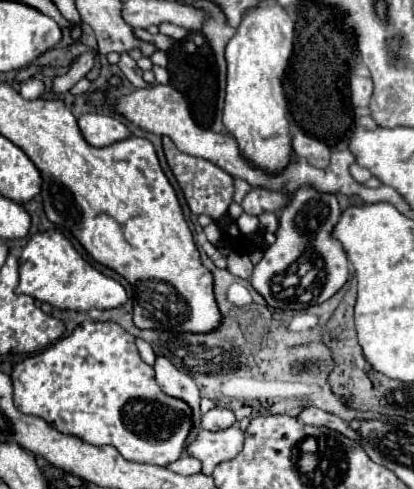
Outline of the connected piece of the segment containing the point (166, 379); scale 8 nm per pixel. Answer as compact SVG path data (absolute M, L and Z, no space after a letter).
M156 356L154 370L156 370L156 382L168 396L182 398L192 406L194 424L198 424L200 422L200 392L194 384L192 376L174 368L174 364L170 364L170 360L166 360L166 356Z

